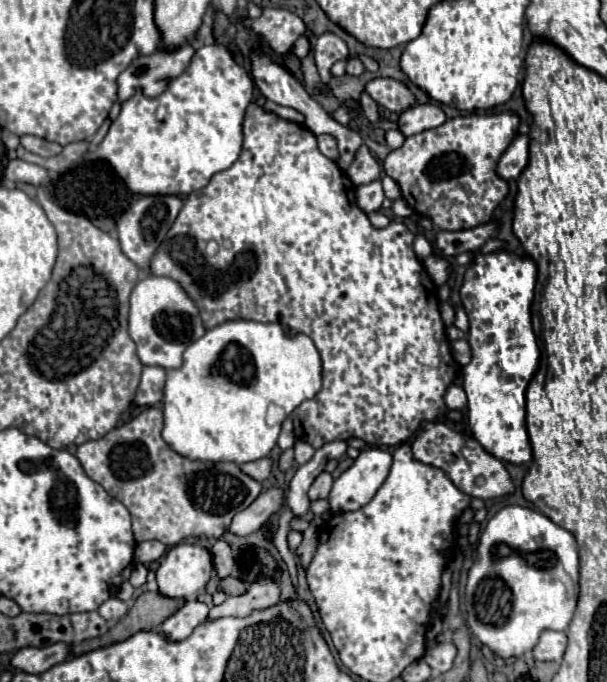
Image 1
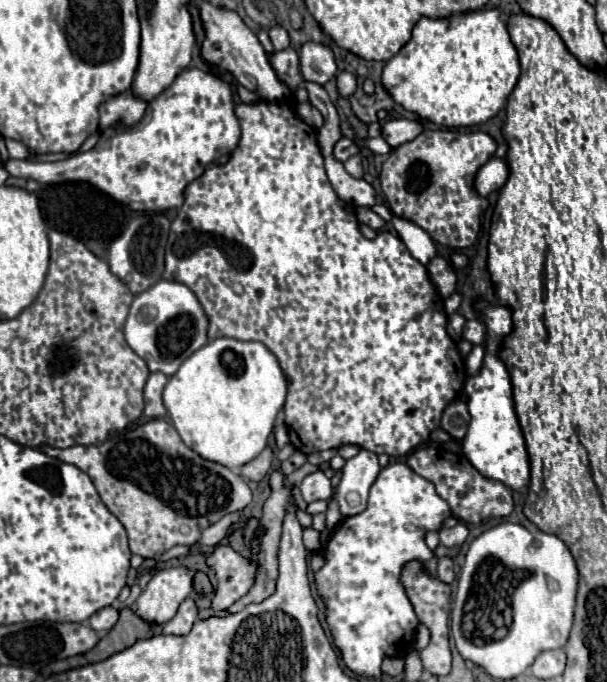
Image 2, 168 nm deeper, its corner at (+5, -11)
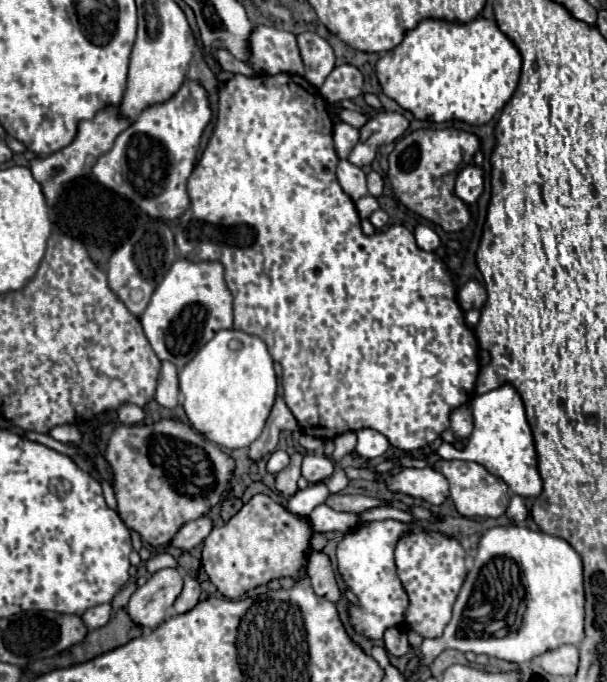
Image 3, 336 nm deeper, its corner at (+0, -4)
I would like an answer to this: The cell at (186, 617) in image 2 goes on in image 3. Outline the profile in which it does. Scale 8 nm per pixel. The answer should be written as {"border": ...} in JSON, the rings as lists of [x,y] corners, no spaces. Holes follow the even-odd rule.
{"border":[[[186,575],[184,577],[184,589],[182,589],[182,593],[178,595],[178,599],[174,601],[174,605],[172,605],[172,609],[176,611],[176,613],[184,613],[186,609],[192,609],[196,603],[198,603],[198,599],[200,599],[200,583],[194,579],[194,577],[190,577],[190,575]]]}

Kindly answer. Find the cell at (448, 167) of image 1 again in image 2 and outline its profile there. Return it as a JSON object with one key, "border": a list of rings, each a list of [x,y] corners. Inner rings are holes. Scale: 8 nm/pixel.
{"border":[[[425,130],[411,142],[391,150],[383,162],[379,180],[387,204],[395,216],[415,222],[435,242],[449,248],[473,246],[481,228],[487,198],[479,196],[473,182],[477,170],[495,154],[497,144],[487,132]]]}

